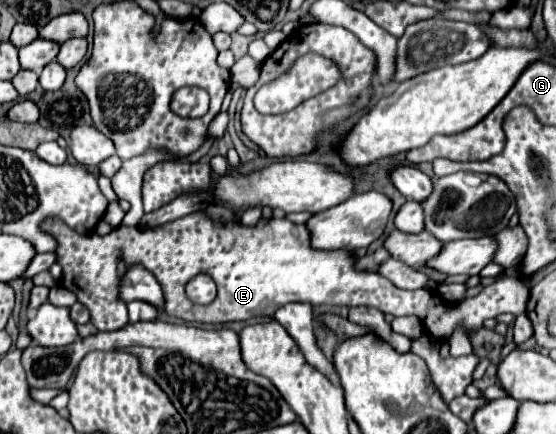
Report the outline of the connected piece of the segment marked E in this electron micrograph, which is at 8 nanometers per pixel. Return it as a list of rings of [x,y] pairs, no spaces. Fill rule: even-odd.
[[[188,214],[180,220],[168,222],[166,226],[158,226],[154,230],[140,230],[130,226],[118,226],[106,236],[100,236],[96,232],[92,234],[78,234],[70,230],[68,226],[62,226],[62,222],[46,222],[42,226],[46,232],[54,234],[58,240],[58,264],[62,266],[62,286],[72,290],[78,296],[78,302],[82,302],[90,314],[92,324],[98,330],[118,330],[128,323],[128,310],[125,302],[118,302],[118,256],[124,258],[126,264],[142,264],[146,270],[154,274],[158,284],[164,292],[164,314],[174,316],[186,322],[206,322],[206,324],[224,324],[234,320],[250,320],[258,316],[272,316],[278,308],[290,302],[306,302],[312,306],[334,306],[334,308],[356,308],[356,306],[370,306],[378,308],[384,314],[392,316],[408,316],[414,314],[422,320],[424,330],[428,336],[432,336],[438,344],[450,344],[450,338],[456,330],[462,330],[466,336],[478,332],[484,328],[484,322],[490,318],[496,318],[500,314],[512,312],[512,314],[524,314],[526,304],[530,298],[530,292],[522,286],[520,278],[500,278],[498,282],[486,286],[478,296],[466,298],[462,302],[448,302],[444,300],[436,290],[402,290],[394,286],[388,278],[382,274],[376,274],[374,270],[356,270],[356,256],[350,250],[318,250],[310,244],[310,234],[304,224],[292,224],[286,218],[272,218],[270,222],[260,220],[256,228],[246,228],[240,222],[238,224],[212,224],[204,214]],[[206,272],[214,278],[218,286],[218,296],[210,306],[198,306],[192,304],[184,294],[184,284],[190,280],[190,276]]]

